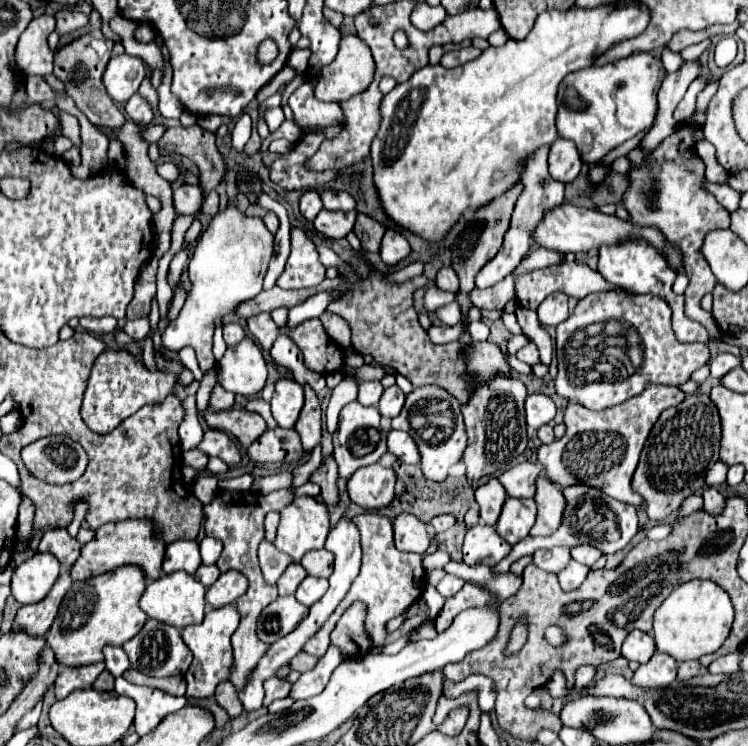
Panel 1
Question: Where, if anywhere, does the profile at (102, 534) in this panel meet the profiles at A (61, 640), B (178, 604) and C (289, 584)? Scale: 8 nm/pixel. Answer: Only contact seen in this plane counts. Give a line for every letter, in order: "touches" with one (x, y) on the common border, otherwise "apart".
A: touches (116, 568)
B: touches (155, 579)
C: apart

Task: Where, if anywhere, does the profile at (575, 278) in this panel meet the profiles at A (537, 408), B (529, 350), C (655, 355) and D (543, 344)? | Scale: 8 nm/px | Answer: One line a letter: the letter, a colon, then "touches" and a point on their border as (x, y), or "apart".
A: apart
B: apart
C: touches (600, 292)
D: touches (527, 308)

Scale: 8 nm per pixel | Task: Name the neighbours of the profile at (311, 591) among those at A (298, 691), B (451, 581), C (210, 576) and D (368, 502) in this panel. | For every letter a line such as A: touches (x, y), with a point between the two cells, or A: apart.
A: apart
B: apart
C: apart
D: apart

